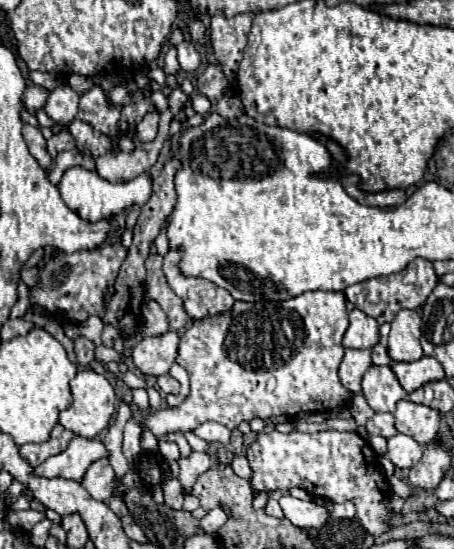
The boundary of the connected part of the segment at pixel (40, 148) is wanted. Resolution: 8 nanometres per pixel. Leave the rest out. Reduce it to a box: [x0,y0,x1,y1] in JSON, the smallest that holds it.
[22,124,54,170]

